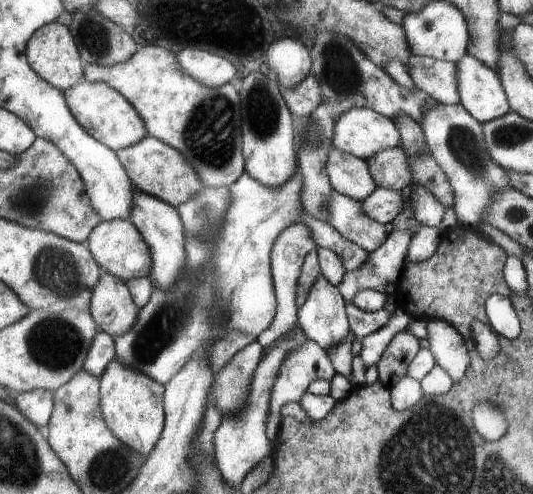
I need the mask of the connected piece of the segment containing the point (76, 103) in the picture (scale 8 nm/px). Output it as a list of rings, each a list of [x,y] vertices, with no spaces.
[[[85,77],[79,85],[67,89],[65,95],[81,125],[84,125],[85,129],[93,134],[93,137],[96,137],[103,145],[109,146],[109,149],[113,151],[135,145],[143,137],[149,136],[148,127],[145,126],[144,119],[137,113],[132,102],[124,94],[109,87],[107,83],[89,81]]]

